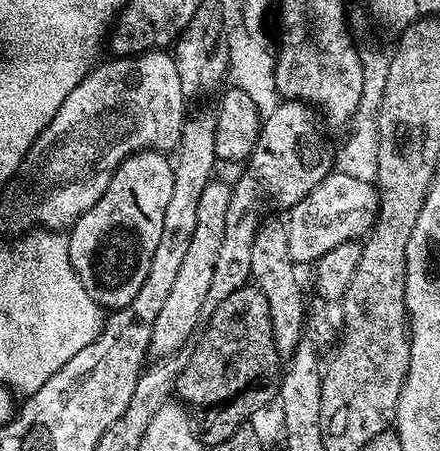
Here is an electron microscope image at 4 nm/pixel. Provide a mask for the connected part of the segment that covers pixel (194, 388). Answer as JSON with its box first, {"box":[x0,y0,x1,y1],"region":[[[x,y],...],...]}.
{"box":[177,284,277,407],"region":[[[247,284],[232,292],[228,300],[213,307],[214,314],[205,323],[206,335],[198,346],[198,351],[185,363],[178,375],[177,397],[186,394],[183,403],[191,407],[218,407],[242,394],[264,380],[264,375],[274,368],[274,353],[277,352],[276,339],[272,332],[272,315],[264,292],[254,284]]]}

